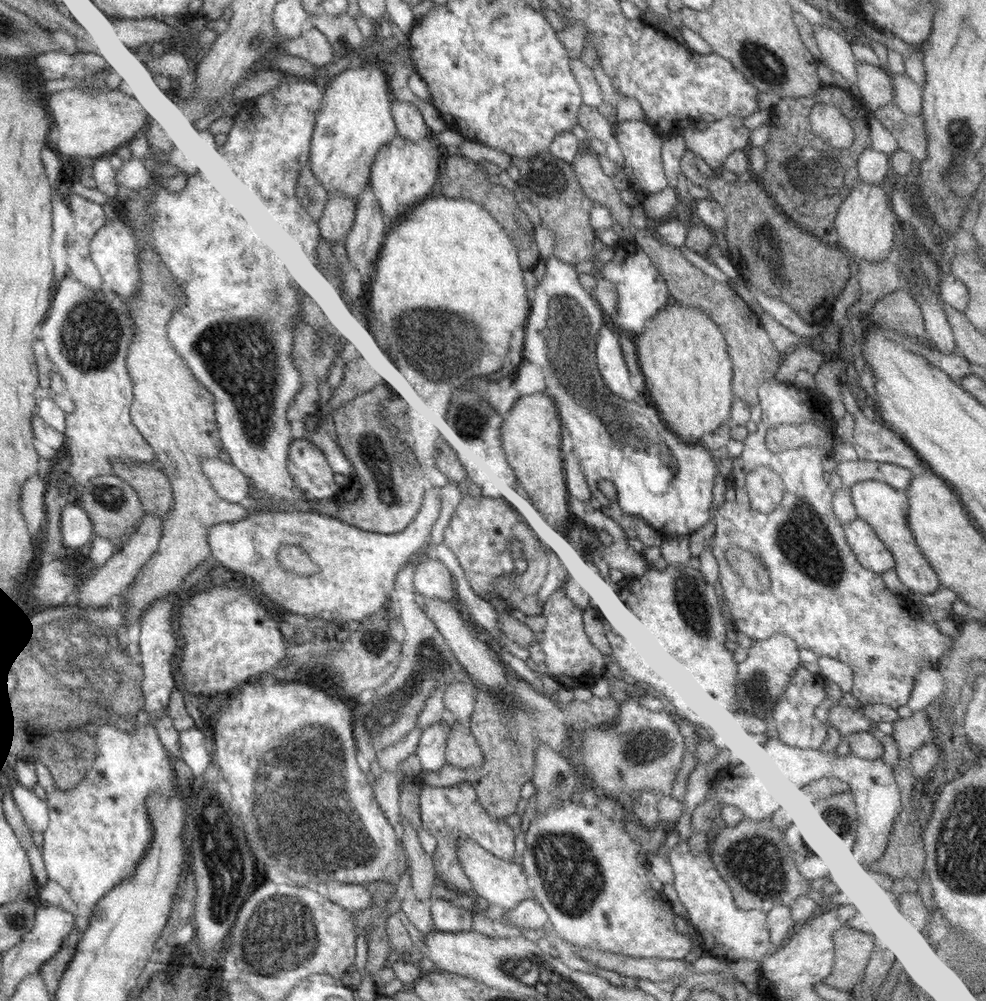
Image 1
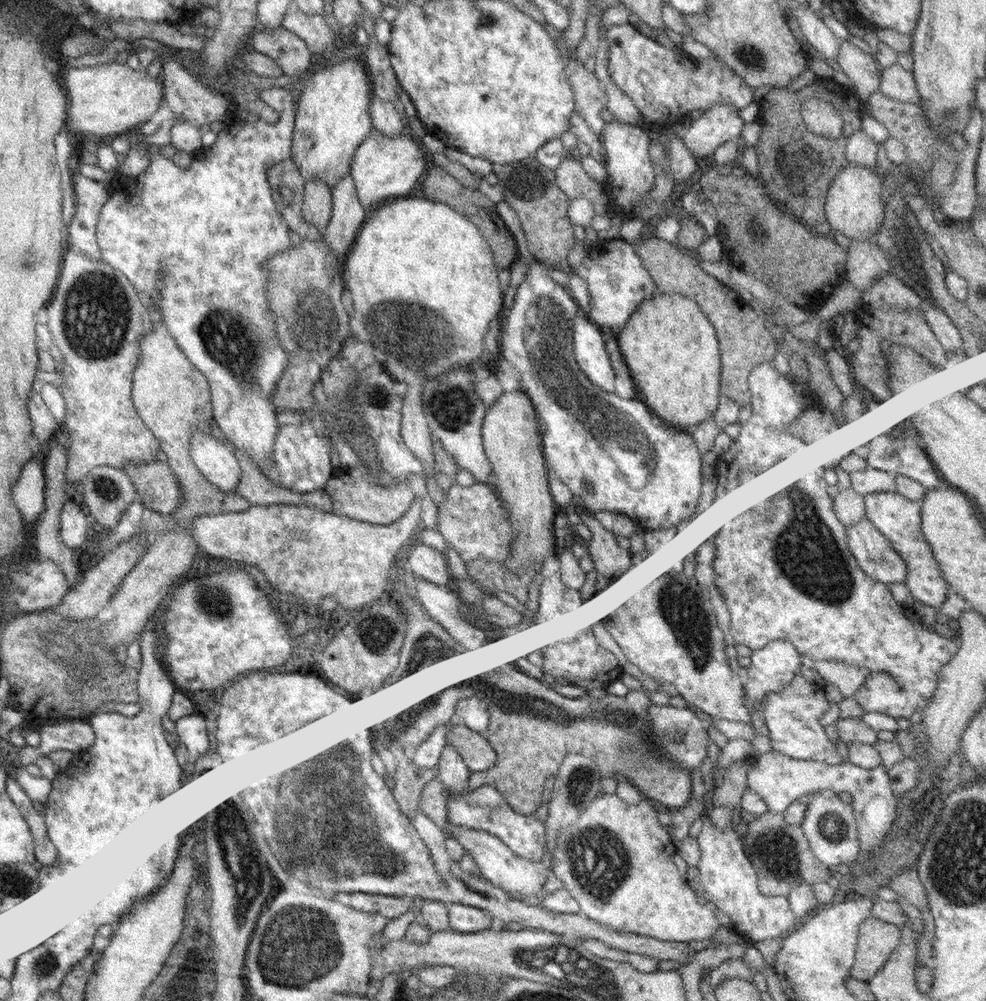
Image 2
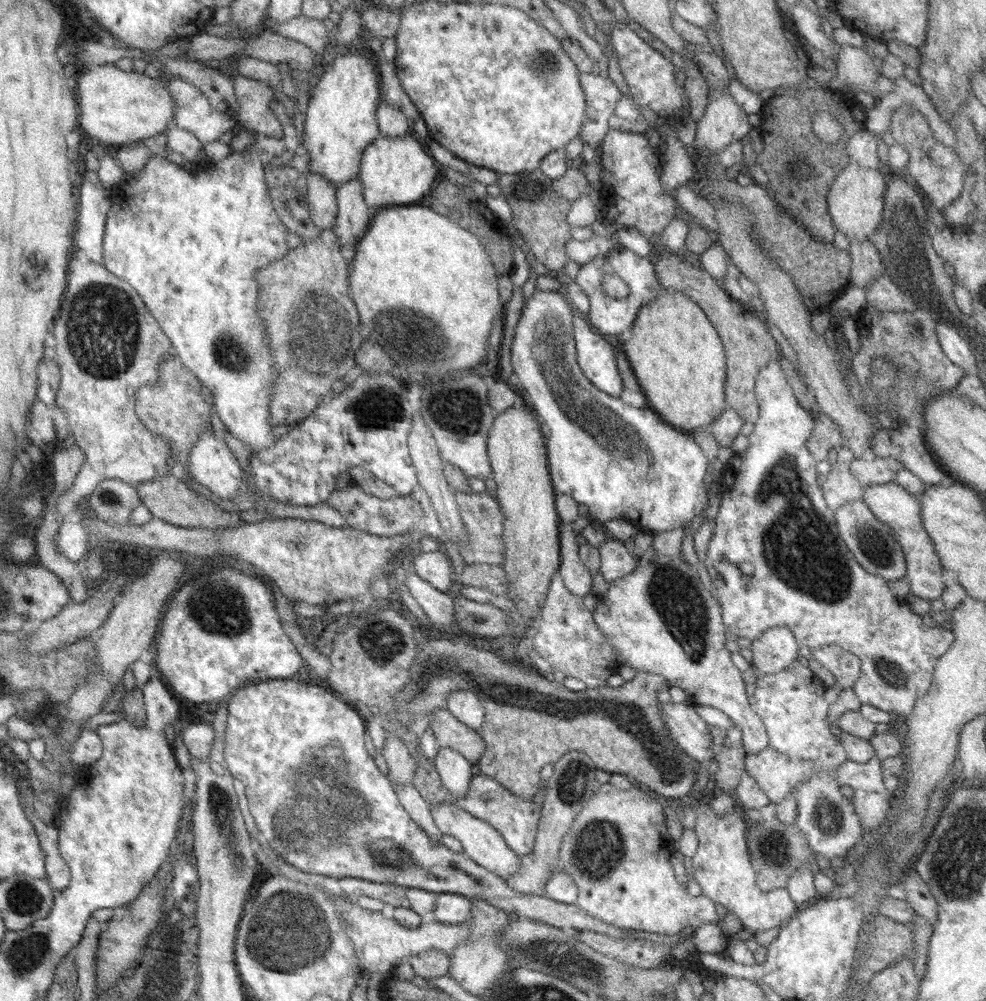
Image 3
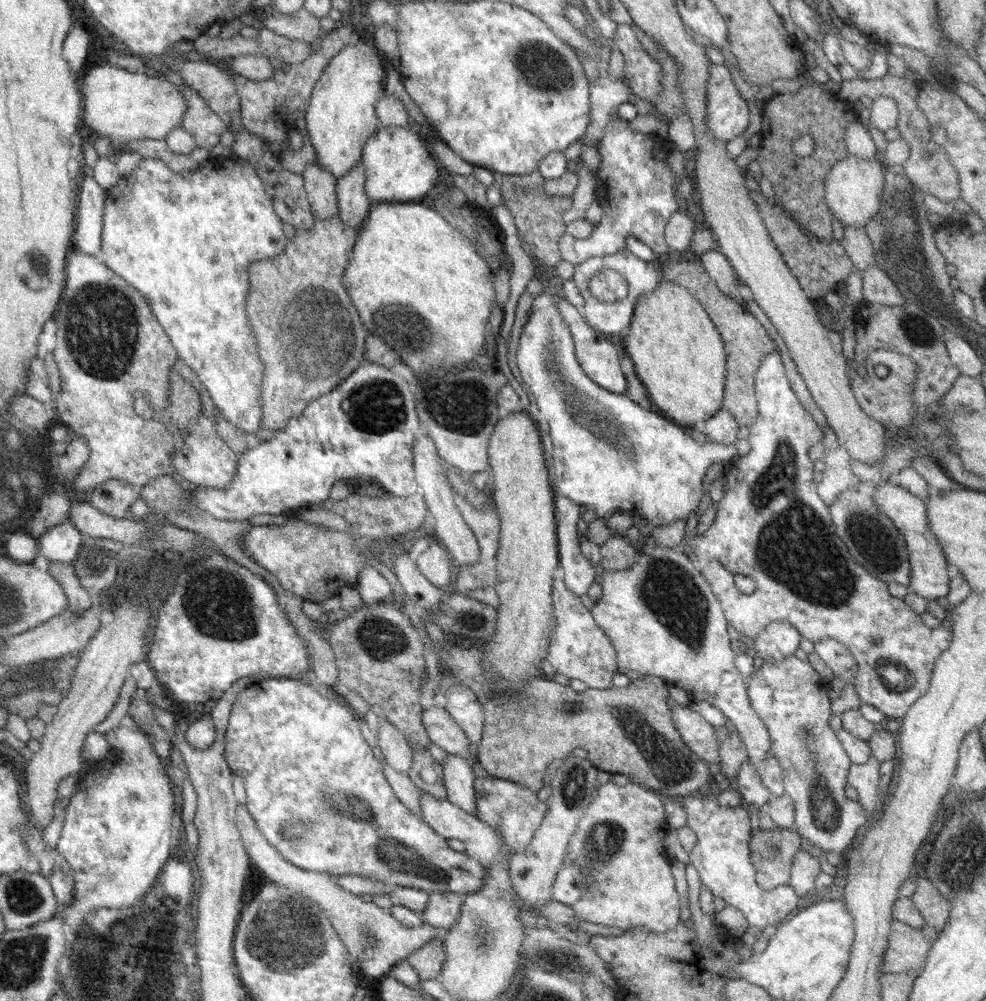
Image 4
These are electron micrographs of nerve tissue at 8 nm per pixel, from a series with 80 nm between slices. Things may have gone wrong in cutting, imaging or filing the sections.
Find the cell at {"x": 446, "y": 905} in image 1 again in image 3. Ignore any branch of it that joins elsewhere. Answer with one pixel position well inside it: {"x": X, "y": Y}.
{"x": 450, "y": 908}

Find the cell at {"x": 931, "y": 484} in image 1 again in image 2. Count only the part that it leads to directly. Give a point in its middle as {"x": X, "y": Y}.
{"x": 973, "y": 565}

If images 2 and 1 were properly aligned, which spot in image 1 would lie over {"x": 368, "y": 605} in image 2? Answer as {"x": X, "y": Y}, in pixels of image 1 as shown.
{"x": 369, "y": 613}

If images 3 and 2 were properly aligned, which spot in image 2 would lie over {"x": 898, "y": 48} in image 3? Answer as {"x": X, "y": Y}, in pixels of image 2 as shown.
{"x": 893, "y": 39}

